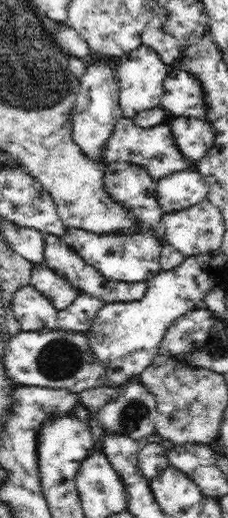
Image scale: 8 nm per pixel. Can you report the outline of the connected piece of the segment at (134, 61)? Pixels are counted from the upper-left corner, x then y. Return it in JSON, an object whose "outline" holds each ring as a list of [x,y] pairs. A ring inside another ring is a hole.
{"outline":[[[139,46],[127,56],[116,60],[117,77],[120,84],[119,106],[122,116],[133,119],[133,116],[143,110],[159,107],[164,93],[165,78],[170,73],[169,68],[161,61],[161,54],[151,47]]]}

